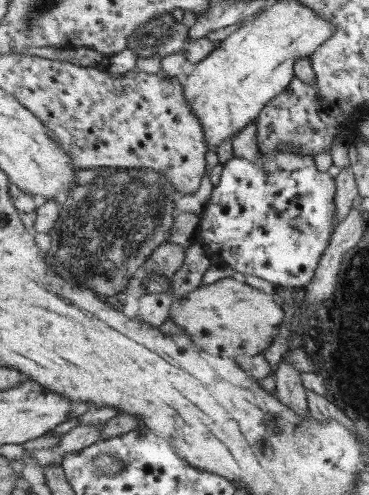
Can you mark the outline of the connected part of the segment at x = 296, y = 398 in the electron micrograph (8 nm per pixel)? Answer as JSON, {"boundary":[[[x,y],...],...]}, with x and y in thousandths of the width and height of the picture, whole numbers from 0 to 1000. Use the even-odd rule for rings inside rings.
{"boundary":[[[770,723],[743,760],[748,764],[748,800],[756,800],[759,808],[767,808],[797,832],[813,840],[829,840],[840,832],[840,820],[835,788],[821,780],[816,749]]]}

